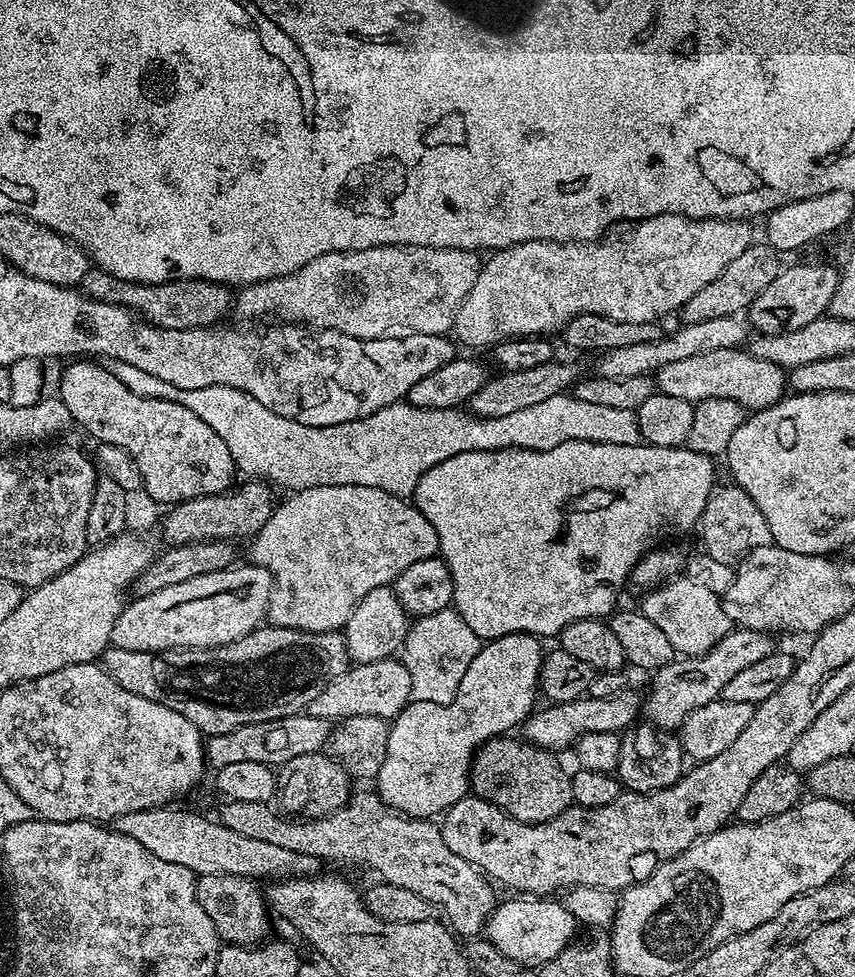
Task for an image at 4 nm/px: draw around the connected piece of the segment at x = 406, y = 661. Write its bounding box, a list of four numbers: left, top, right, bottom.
[400,609,482,705]

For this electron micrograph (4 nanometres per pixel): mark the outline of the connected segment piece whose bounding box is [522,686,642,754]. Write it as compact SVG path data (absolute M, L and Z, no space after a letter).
M629 686L622 694L614 694L614 698L594 698L581 696L565 704L549 703L548 708L537 707L522 724L522 736L530 744L545 748L547 752L563 753L563 748L571 749L577 740L586 734L606 734L607 732L623 733L637 723L642 712L641 693Z

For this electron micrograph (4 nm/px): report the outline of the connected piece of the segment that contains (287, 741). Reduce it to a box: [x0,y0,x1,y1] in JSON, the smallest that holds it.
[206,714,333,770]

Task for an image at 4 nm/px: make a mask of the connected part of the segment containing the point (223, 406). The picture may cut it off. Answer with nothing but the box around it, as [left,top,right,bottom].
[111,360,641,497]

